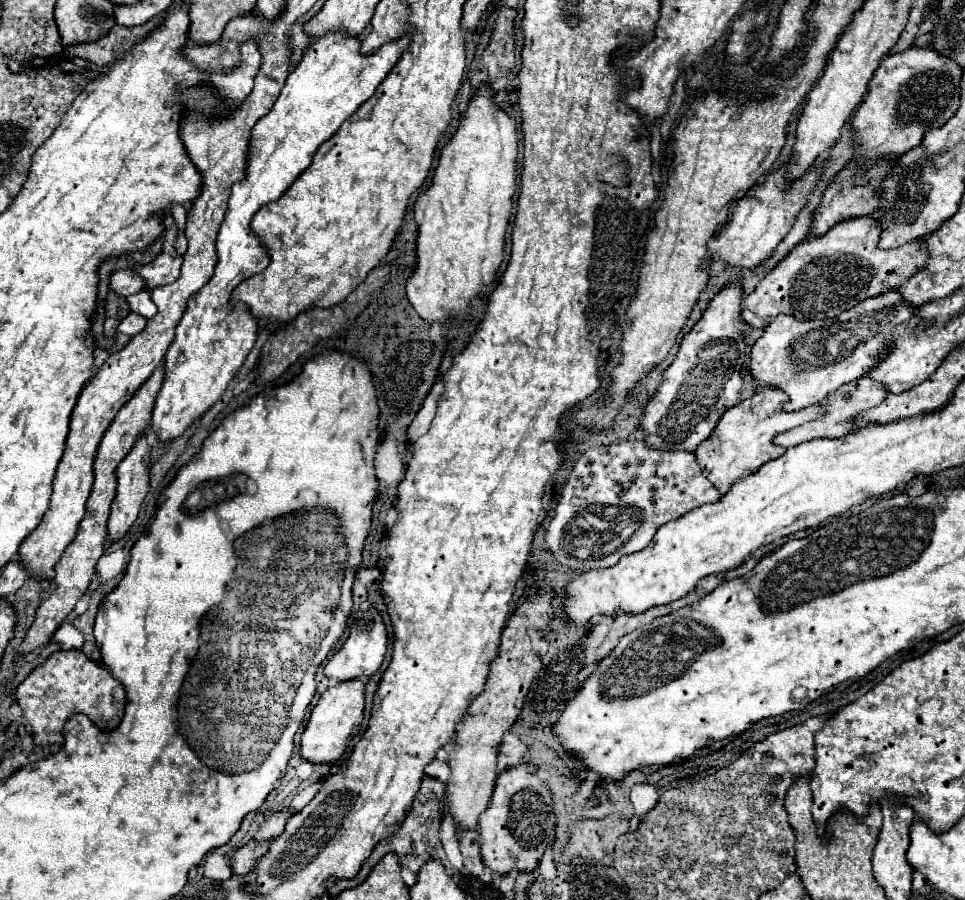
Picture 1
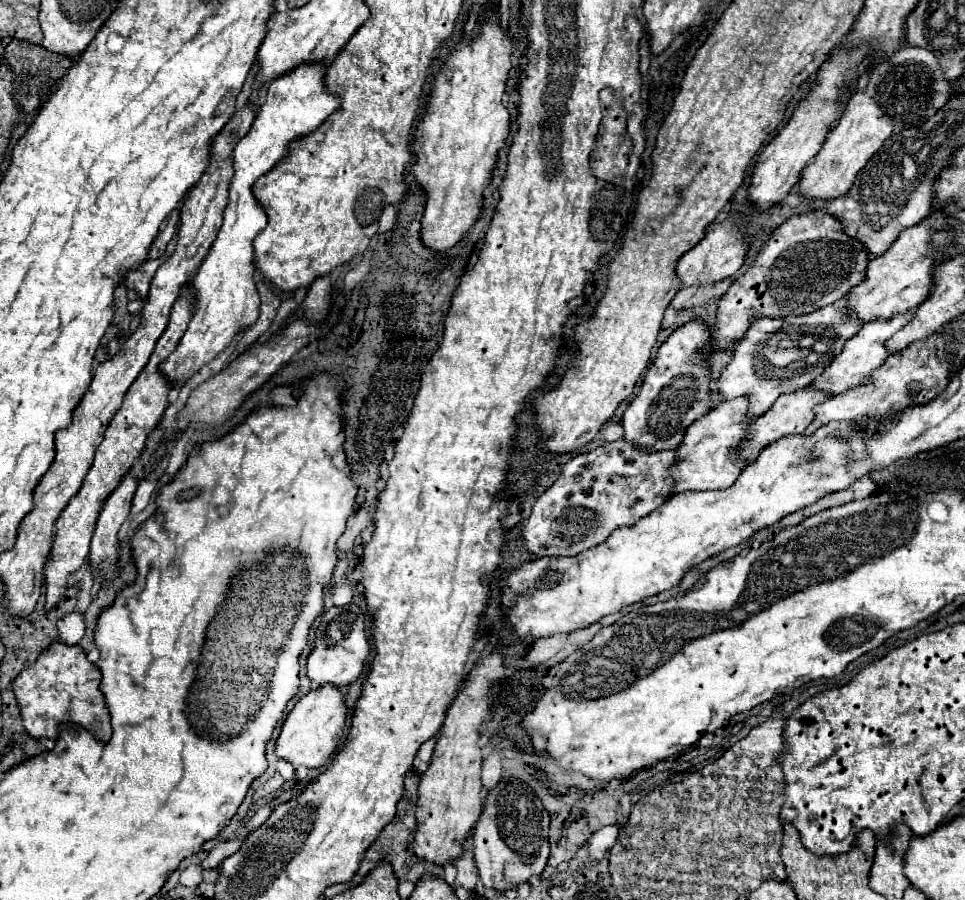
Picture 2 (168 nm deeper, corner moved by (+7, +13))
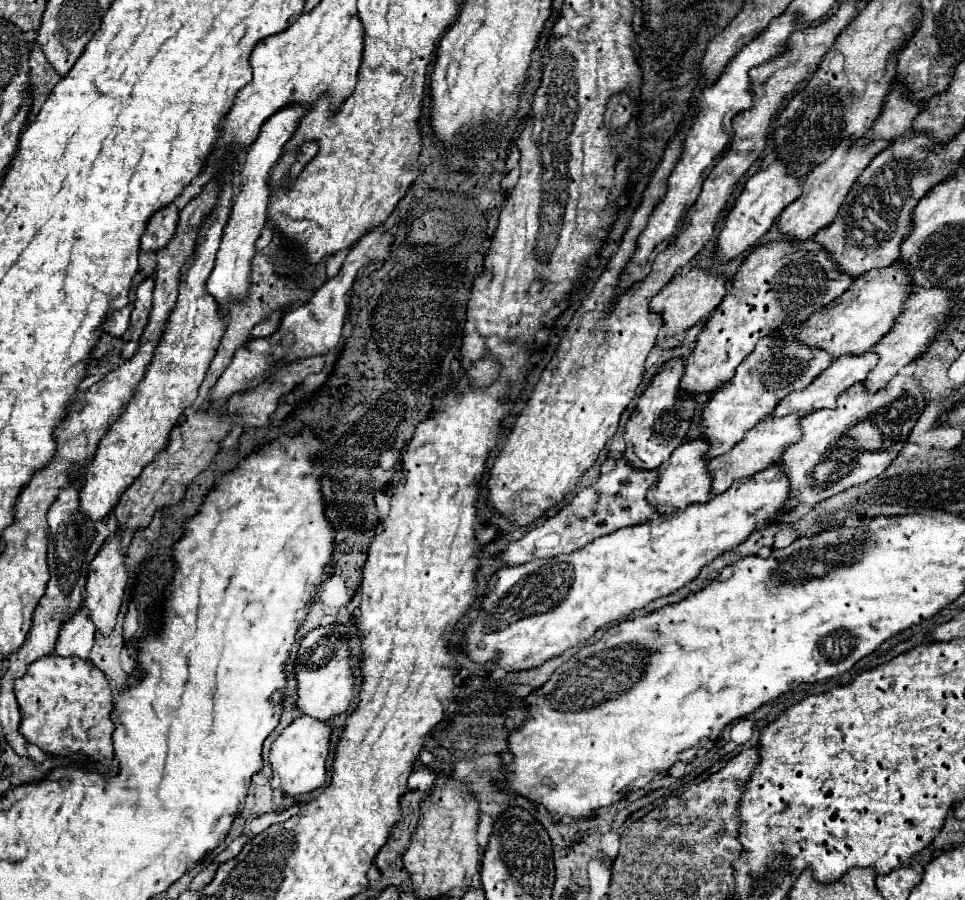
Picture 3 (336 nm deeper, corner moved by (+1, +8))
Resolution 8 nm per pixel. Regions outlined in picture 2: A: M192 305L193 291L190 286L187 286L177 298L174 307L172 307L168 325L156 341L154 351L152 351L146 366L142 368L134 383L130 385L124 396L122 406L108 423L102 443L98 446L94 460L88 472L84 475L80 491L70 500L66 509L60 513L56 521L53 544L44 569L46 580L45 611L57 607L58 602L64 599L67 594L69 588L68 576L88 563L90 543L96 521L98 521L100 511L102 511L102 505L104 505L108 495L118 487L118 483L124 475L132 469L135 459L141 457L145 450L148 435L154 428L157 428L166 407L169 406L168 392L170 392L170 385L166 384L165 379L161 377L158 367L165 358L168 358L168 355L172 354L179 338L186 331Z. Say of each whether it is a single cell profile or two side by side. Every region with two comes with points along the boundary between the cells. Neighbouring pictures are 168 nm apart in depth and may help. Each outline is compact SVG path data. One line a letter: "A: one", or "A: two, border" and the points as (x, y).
A: one

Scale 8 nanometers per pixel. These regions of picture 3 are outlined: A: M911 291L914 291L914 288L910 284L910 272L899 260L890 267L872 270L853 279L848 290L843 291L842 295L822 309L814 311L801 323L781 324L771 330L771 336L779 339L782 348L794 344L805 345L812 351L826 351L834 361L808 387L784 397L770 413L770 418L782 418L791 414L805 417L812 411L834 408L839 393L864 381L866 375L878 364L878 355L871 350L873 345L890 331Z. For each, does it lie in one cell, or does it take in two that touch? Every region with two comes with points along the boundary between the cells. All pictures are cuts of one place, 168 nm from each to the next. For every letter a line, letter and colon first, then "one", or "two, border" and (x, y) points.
A: two, border (870, 350), (859, 354), (842, 354), (834, 358)

